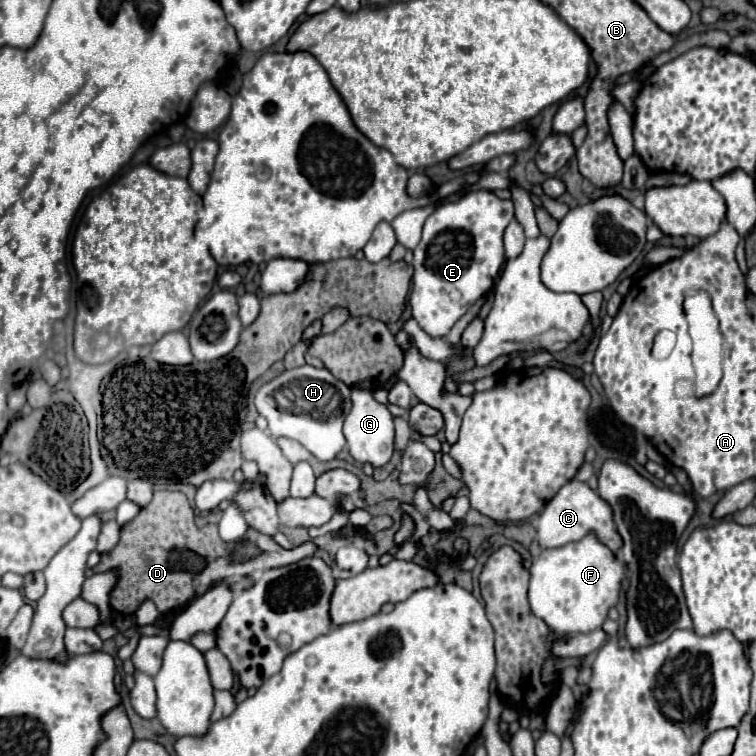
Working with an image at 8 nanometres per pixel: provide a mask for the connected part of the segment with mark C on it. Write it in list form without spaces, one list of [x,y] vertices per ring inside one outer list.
[[[571,479],[547,503],[543,515],[539,517],[537,541],[541,547],[563,547],[565,543],[583,539],[589,533],[597,535],[597,539],[601,539],[601,543],[605,543],[605,547],[609,547],[613,551],[613,555],[619,555],[621,535],[617,535],[617,527],[613,523],[613,511],[609,507],[609,503],[605,503],[605,499],[601,499],[587,483]]]

